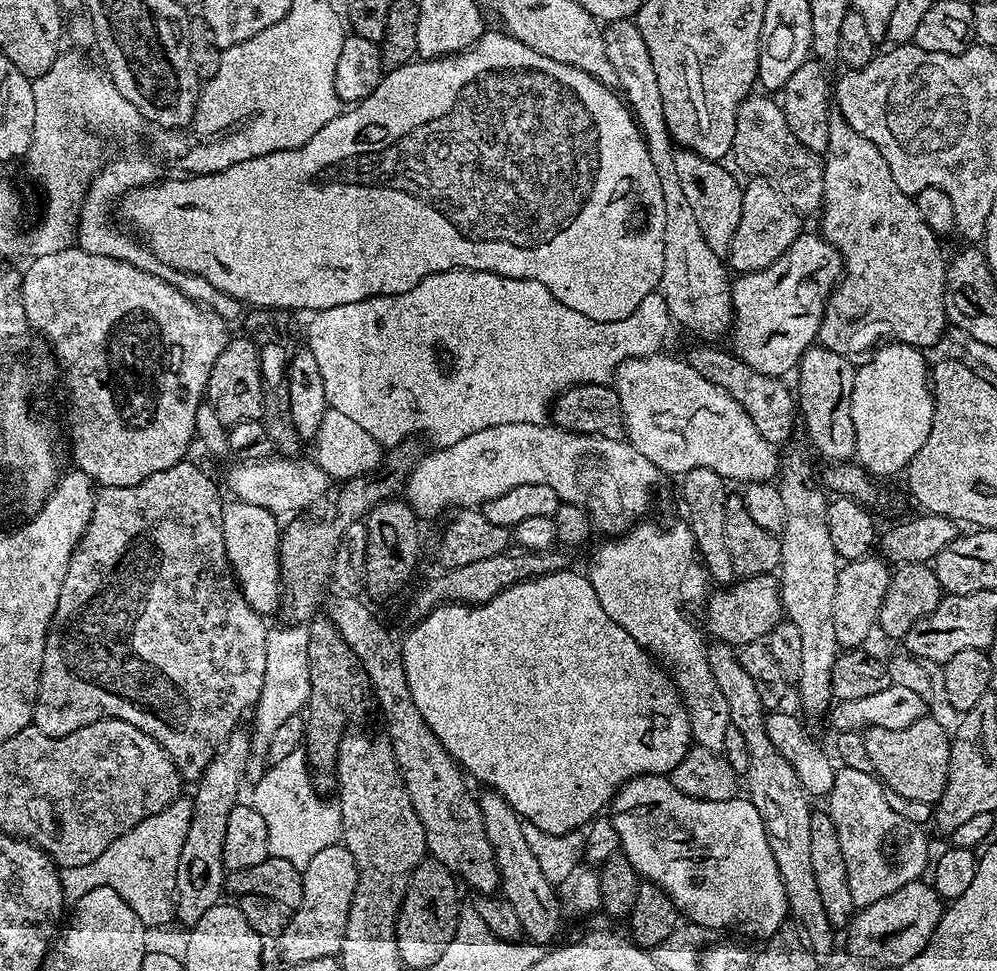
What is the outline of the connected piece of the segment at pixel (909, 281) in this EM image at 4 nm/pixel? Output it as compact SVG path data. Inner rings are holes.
M839 110L829 111L830 134L828 135L828 149L822 153L822 163L824 166L824 199L822 211L819 213L820 229L819 235L828 244L836 248L842 261L842 275L832 295L828 298L828 305L824 307L824 317L820 323L819 343L825 348L834 350L834 354L842 354L849 358L863 357L871 353L873 349L885 342L895 342L897 344L909 344L921 350L928 350L931 344L939 342L946 332L946 317L944 314L944 269L946 267L946 256L940 253L941 241L922 222L922 214L918 214L918 206L915 199L908 196L902 190L898 190L898 182L894 182L894 174L890 174L890 166L886 166L886 158L882 158L882 150L870 142L870 138L862 138L846 122L846 118Z

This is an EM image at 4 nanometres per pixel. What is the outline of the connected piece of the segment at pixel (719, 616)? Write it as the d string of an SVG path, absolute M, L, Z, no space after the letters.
M775 575L740 578L716 591L720 592L714 593L715 591L713 591L706 600L706 605L708 604L709 628L707 628L707 631L709 633L712 631L713 634L716 635L713 637L721 644L743 646L745 644L754 644L763 641L768 633L775 630L776 625L781 623L782 609L780 606L780 586Z

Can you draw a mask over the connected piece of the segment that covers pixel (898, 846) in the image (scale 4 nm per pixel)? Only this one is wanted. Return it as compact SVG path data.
M843 766L837 767L834 786L826 793L826 811L838 832L838 846L842 846L842 859L850 882L850 898L857 909L921 879L930 864L929 837L924 836L925 829L898 814L898 810L890 806L888 797L884 785L872 772Z

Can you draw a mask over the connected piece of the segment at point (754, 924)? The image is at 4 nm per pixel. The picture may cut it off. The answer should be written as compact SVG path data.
M667 775L636 776L626 780L613 796L610 819L620 839L619 851L637 875L662 889L694 923L704 928L733 928L744 936L761 938L770 937L783 927L789 913L785 887L770 850L765 824L747 797L706 802L682 794Z

